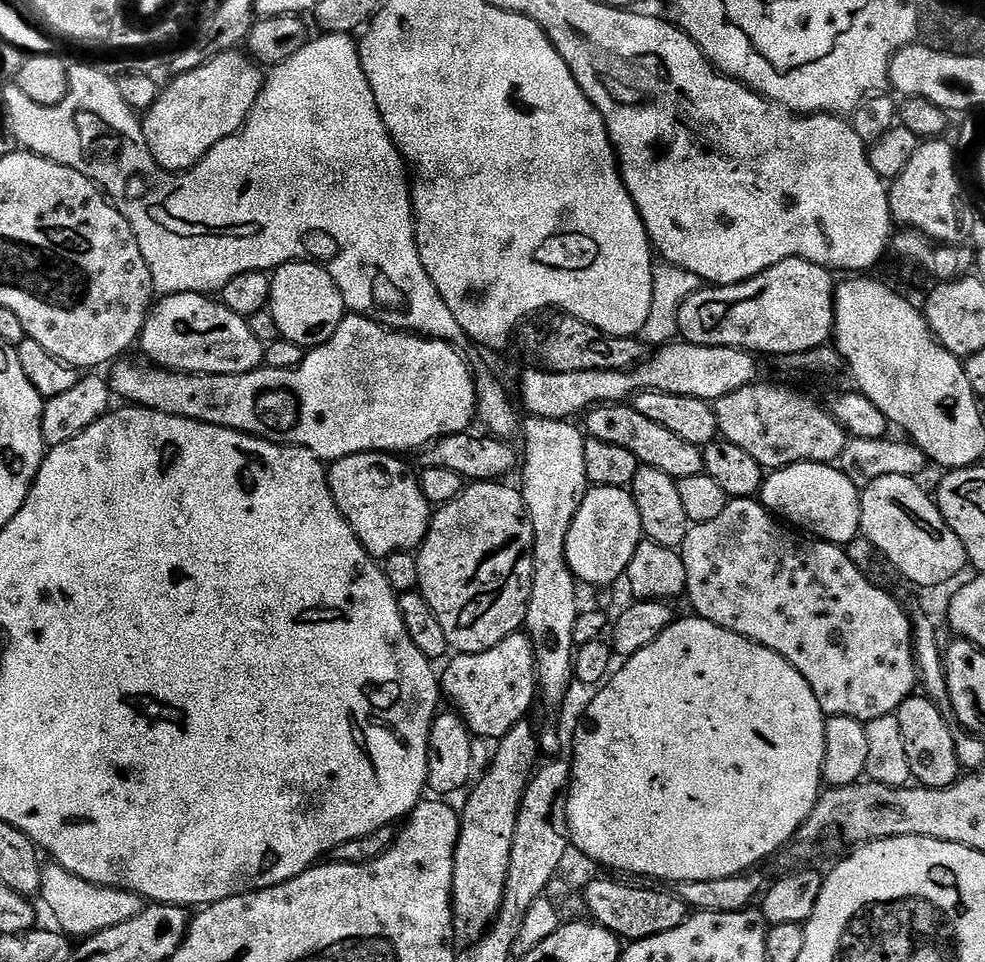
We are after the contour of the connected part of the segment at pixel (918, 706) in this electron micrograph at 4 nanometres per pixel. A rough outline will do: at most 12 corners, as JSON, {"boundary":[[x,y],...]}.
{"boundary":[[937,701],[895,713],[912,779],[949,788],[962,775],[956,732]]}

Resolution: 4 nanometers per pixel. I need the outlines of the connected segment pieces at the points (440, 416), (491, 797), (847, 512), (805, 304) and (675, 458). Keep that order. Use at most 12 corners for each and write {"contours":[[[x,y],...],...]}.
{"contours":[[[348,314],[290,370],[121,358],[129,405],[335,462],[469,431],[461,349]],[[520,720],[471,785],[452,919],[472,942],[506,890],[526,786],[542,756]],[[832,464],[763,477],[758,499],[809,537],[860,536],[861,489]],[[786,258],[704,286],[687,343],[768,358],[834,336],[833,273]],[[627,403],[589,408],[583,431],[677,481],[704,474],[701,448]]]}

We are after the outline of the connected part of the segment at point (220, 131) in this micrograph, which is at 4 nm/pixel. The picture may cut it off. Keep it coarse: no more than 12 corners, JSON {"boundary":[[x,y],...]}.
{"boundary":[[240,50],[176,76],[142,120],[187,172],[240,131],[265,79]]}

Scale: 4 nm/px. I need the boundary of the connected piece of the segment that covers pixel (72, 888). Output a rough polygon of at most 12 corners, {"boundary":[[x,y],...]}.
{"boundary":[[61,864],[40,874],[39,899],[69,938],[130,922],[146,907]]}

